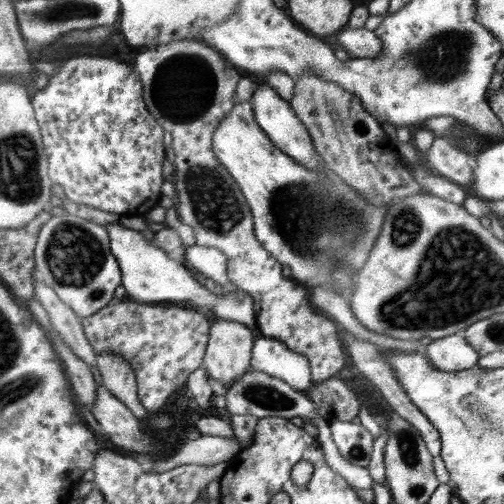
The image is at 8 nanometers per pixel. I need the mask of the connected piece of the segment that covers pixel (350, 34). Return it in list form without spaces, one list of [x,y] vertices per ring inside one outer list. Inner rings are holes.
[[[347,28],[336,32],[336,40],[340,42],[340,46],[346,50],[350,57],[374,58],[379,56],[383,50],[383,42],[374,32],[362,28]]]

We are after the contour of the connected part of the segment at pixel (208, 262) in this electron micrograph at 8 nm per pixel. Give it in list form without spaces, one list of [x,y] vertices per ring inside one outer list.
[[[184,247],[184,260],[189,268],[195,268],[206,278],[211,278],[226,293],[238,290],[226,276],[227,256],[216,248]]]

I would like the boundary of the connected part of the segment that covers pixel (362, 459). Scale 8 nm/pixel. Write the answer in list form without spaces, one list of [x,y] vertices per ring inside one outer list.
[[[334,421],[329,427],[340,454],[350,464],[367,468],[371,461],[374,438],[366,427],[352,421]]]

